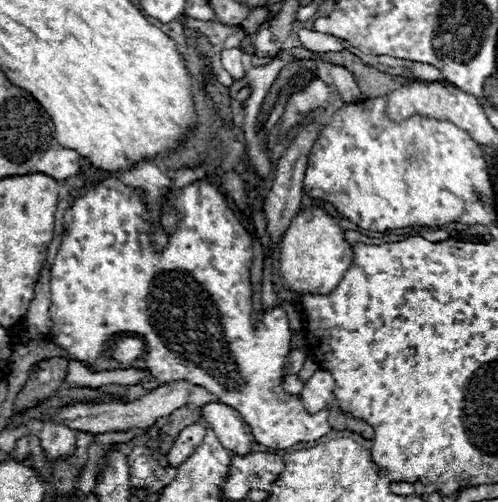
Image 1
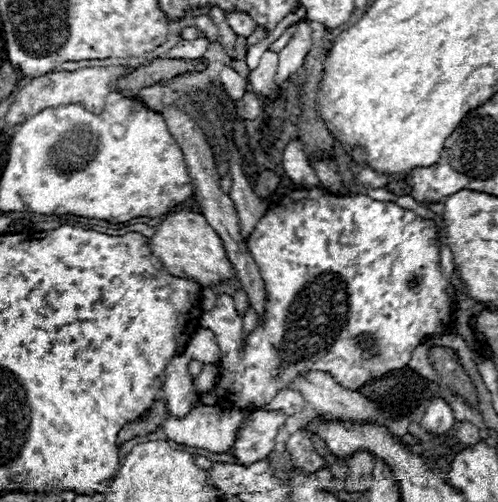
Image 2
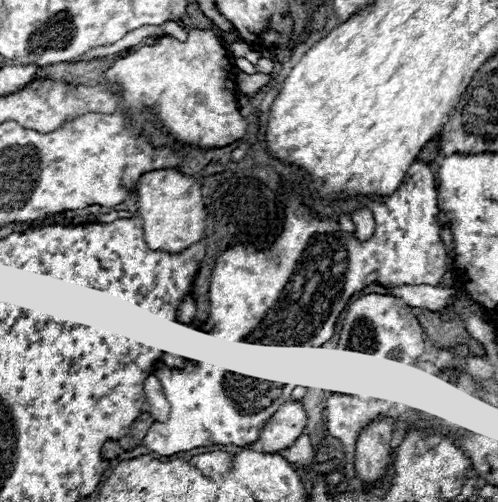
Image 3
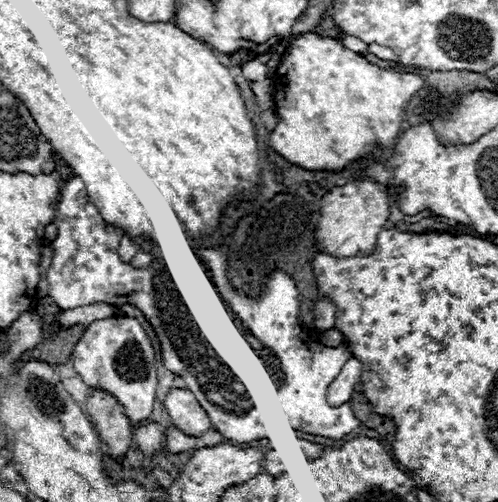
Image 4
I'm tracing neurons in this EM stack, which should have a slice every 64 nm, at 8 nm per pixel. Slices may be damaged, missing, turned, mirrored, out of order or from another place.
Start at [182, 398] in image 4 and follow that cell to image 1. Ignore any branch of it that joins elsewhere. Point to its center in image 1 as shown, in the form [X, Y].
[226, 424]

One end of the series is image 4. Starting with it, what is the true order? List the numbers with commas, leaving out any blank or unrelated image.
4, 3, 1, 2

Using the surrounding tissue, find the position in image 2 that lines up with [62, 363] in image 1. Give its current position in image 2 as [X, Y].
[427, 346]

